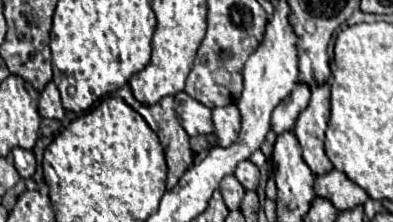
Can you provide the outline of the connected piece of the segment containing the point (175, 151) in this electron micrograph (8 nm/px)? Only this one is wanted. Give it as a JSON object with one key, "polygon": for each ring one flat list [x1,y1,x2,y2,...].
{"polygon":[[166,96,154,106,140,106,140,116,148,122,148,126,158,134,164,152,166,152,166,164,168,164,168,180,166,188,172,190,182,174,192,164,192,150,190,150,190,136,176,120,174,112,174,98]]}

